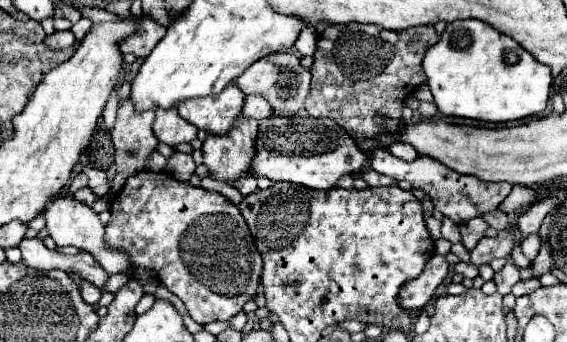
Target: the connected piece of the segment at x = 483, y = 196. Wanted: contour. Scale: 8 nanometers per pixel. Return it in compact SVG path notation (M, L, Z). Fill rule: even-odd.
M386 147L372 149L370 165L380 175L388 175L388 177L394 177L398 181L410 181L416 189L422 189L434 201L434 207L444 217L452 219L456 225L462 225L462 223L470 221L472 217L482 217L488 211L496 211L498 205L506 199L506 195L512 189L510 183L484 183L476 177L456 173L450 167L446 167L446 165L438 163L436 159L426 157L426 155L418 155L414 161L408 163L408 161L402 161L402 159L394 157Z

